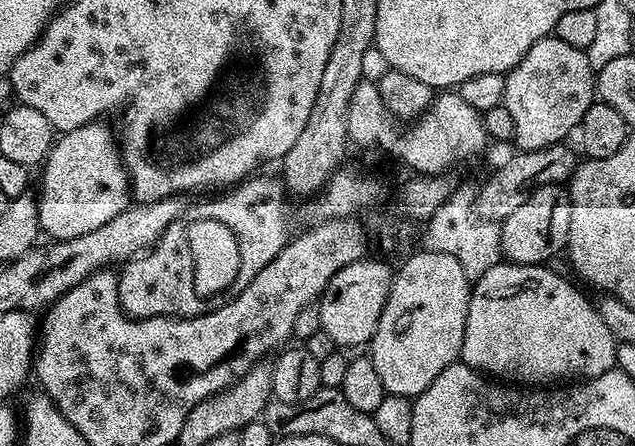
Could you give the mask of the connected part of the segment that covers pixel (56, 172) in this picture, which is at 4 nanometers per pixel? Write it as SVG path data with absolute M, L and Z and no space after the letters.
M104 122L88 123L79 129L64 132L54 142L45 158L41 171L41 192L36 192L37 212L41 222L41 230L50 240L83 237L83 233L91 233L91 229L99 229L99 225L107 225L111 217L119 217L123 209L131 205L131 188L129 175L125 171L125 163L121 160L118 140L104 127Z

